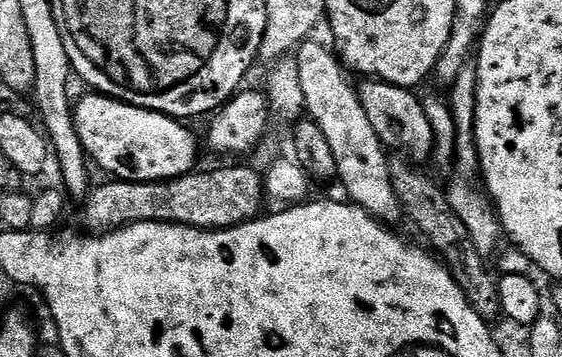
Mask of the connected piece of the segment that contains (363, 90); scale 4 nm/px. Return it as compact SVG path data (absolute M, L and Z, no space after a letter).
M367 79L362 83L364 85L359 85L357 89L360 103L373 125L373 130L379 136L380 143L388 150L406 155L415 163L421 163L419 161L425 160L426 157L430 158L435 147L435 136L429 117L425 115L420 94L378 79Z

